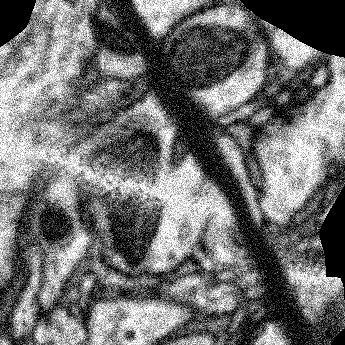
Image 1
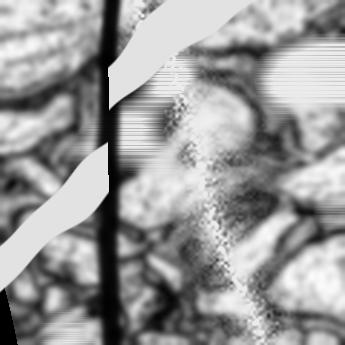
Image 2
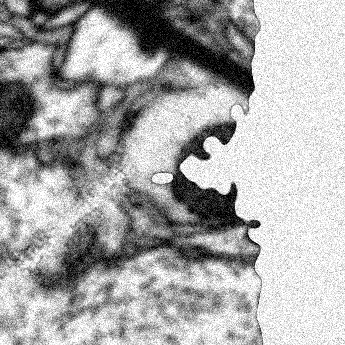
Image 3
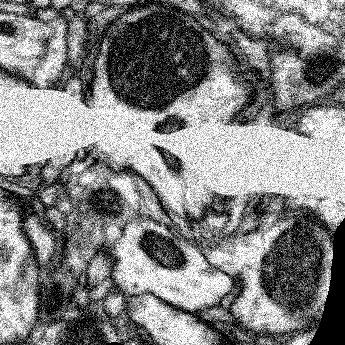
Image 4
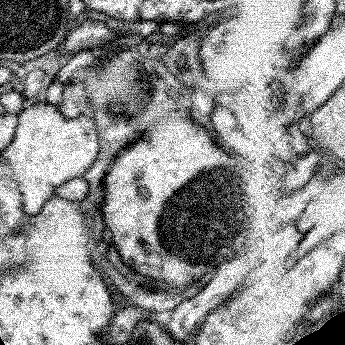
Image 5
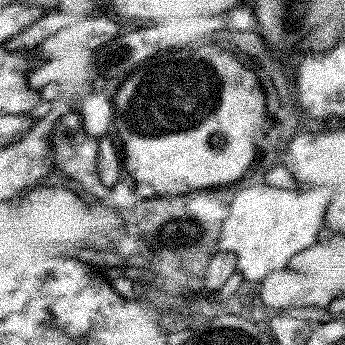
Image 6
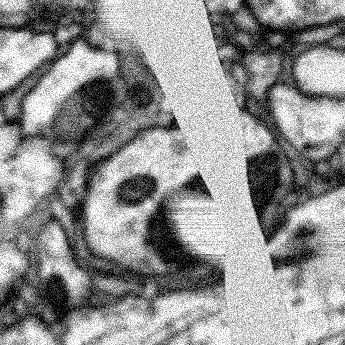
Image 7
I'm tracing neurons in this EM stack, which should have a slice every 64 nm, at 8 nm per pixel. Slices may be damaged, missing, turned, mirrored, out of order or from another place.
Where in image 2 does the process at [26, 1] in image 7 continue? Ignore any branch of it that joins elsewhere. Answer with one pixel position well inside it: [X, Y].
[322, 344]

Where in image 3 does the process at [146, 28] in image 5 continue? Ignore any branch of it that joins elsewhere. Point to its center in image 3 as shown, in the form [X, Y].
[234, 36]

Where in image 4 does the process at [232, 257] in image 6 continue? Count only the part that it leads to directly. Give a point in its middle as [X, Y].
[102, 266]

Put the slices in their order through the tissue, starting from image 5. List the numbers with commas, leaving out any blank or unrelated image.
5, 6, 3, 4, 1, 7, 2

